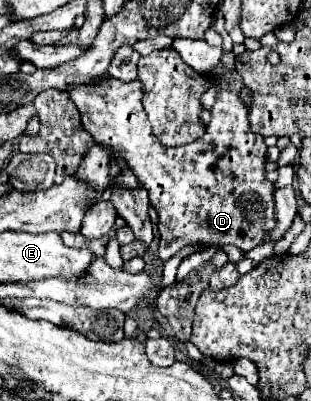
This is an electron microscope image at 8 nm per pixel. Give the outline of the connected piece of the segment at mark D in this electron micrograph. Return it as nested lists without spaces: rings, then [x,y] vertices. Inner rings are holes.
[[[99,77],[97,81],[91,81],[83,87],[71,87],[71,99],[81,111],[81,121],[87,133],[93,135],[95,143],[109,147],[117,153],[121,153],[129,167],[135,171],[137,179],[147,187],[149,201],[159,213],[159,257],[163,261],[169,261],[175,257],[183,247],[189,245],[205,245],[205,247],[223,247],[227,243],[233,243],[241,251],[249,251],[255,247],[255,241],[261,239],[261,231],[273,231],[275,221],[275,185],[265,179],[265,157],[267,157],[267,145],[263,135],[255,135],[251,131],[249,123],[249,109],[241,103],[239,91],[243,87],[239,77],[211,77],[215,85],[223,85],[223,91],[215,99],[215,105],[211,107],[211,123],[207,125],[207,133],[199,137],[199,141],[193,141],[184,147],[167,147],[153,135],[151,125],[147,121],[147,113],[143,111],[143,83],[131,81],[123,83],[113,77]]]

